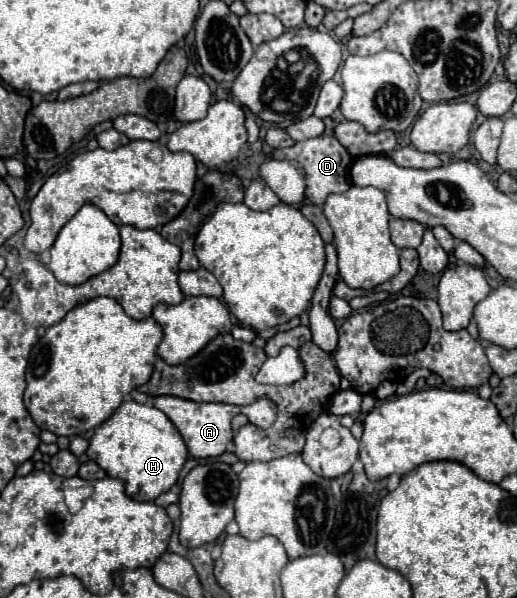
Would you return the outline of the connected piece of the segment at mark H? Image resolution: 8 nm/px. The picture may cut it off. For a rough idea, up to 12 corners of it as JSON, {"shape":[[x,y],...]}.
{"shape":[[128,400],[94,430],[86,456],[156,500],[188,452],[164,412]]}

